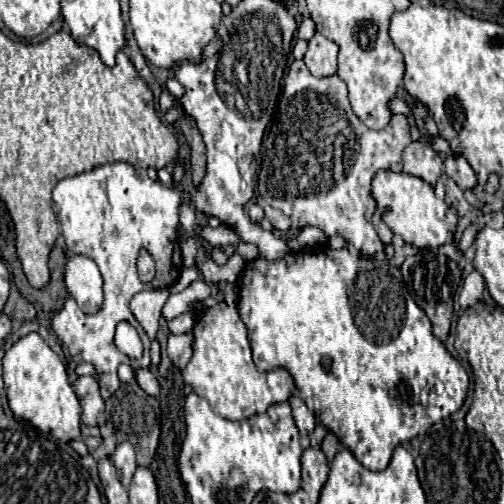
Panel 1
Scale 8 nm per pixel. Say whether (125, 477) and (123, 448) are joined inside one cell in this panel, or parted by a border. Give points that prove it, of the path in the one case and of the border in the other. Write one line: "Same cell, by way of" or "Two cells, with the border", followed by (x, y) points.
Same cell, by way of (131, 464)

